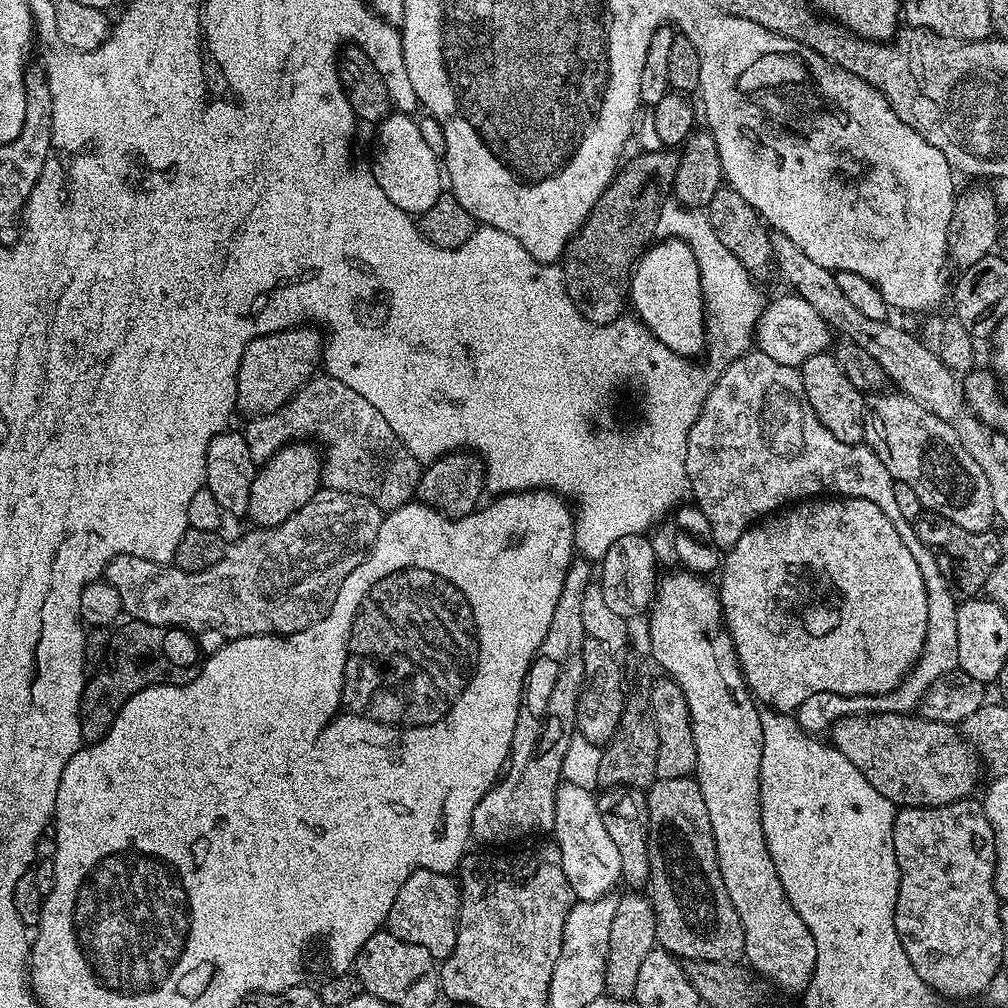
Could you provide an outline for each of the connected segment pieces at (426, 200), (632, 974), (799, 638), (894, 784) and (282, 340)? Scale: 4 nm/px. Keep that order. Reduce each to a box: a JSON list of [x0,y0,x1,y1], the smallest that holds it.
[[370,113,444,216],[604,890,657,1000],[718,496,926,713],[830,711,978,808],[236,326,325,418]]

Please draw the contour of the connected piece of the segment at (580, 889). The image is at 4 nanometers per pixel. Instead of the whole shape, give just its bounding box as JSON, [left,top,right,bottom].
[554,783,621,901]

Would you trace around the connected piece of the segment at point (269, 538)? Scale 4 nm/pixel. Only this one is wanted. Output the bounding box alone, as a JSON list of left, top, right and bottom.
[103,487,381,638]

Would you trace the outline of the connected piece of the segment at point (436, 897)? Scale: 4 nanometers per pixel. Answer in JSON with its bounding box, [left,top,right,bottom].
[386,870,460,962]

